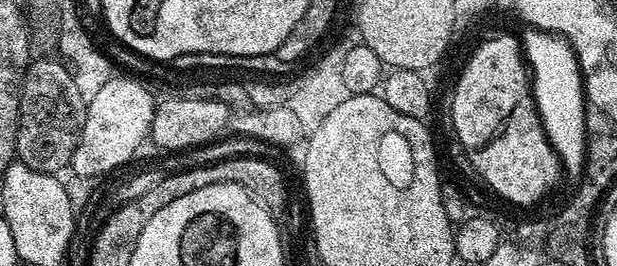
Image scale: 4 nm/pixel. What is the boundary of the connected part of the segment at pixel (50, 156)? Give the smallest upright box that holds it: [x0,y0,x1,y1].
[16,59,86,173]

